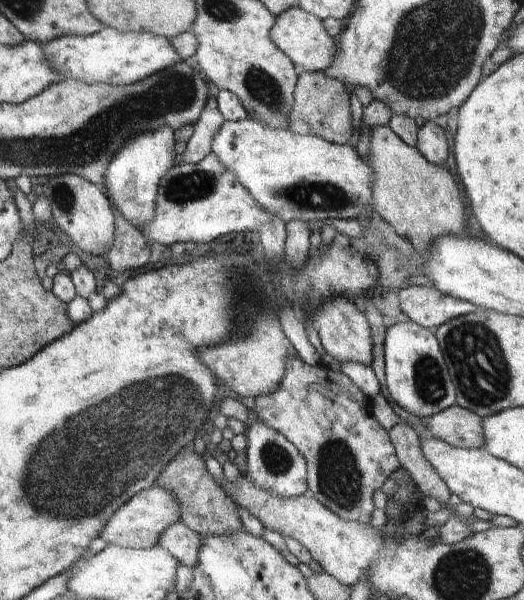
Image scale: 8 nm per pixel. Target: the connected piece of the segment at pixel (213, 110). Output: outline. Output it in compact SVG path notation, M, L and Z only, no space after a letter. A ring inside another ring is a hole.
M205 79L213 86L213 93L208 94L207 102L203 107L199 120L194 124L192 137L188 140L183 154L185 163L200 163L212 151L212 142L217 131L226 121L218 109L216 99L217 86Z

